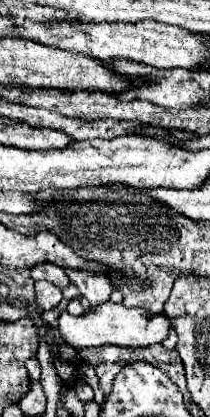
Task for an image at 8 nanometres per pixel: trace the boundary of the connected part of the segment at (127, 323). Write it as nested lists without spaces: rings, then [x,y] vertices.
[[[102,303],[90,307],[82,315],[70,315],[68,309],[58,315],[58,331],[66,343],[72,347],[98,347],[98,345],[120,345],[120,347],[150,347],[162,343],[168,337],[170,321],[164,315],[154,315],[144,309],[128,309],[122,303]]]

